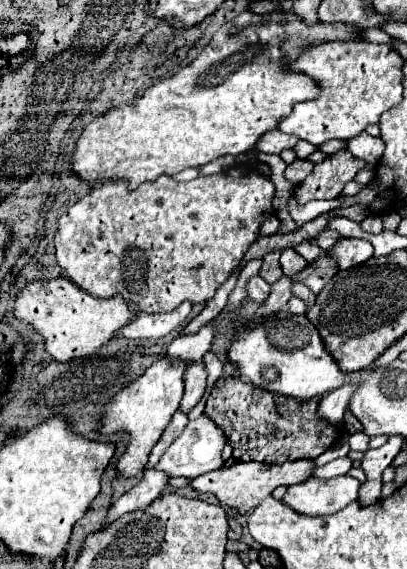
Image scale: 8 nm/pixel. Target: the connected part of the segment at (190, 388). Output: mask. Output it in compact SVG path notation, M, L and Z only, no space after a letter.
M194 361L188 365L188 369L184 371L184 397L180 407L188 413L194 409L194 405L202 399L204 389L206 389L206 365L204 361Z

